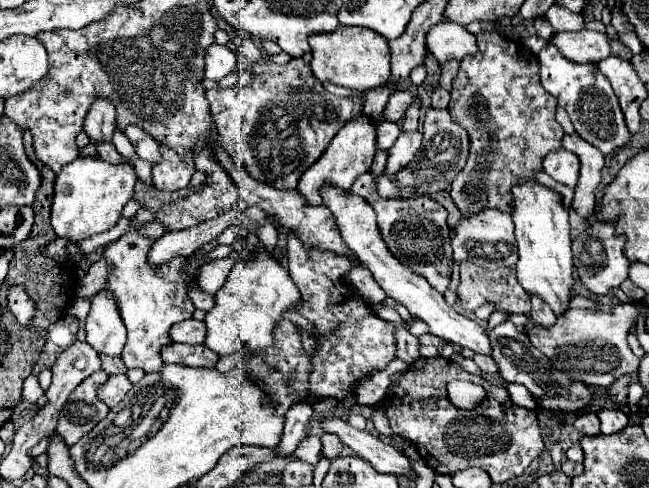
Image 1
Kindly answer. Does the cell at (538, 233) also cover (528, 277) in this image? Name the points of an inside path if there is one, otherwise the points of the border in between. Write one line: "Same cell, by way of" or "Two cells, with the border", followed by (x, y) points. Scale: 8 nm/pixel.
Same cell, by way of (529, 273)

